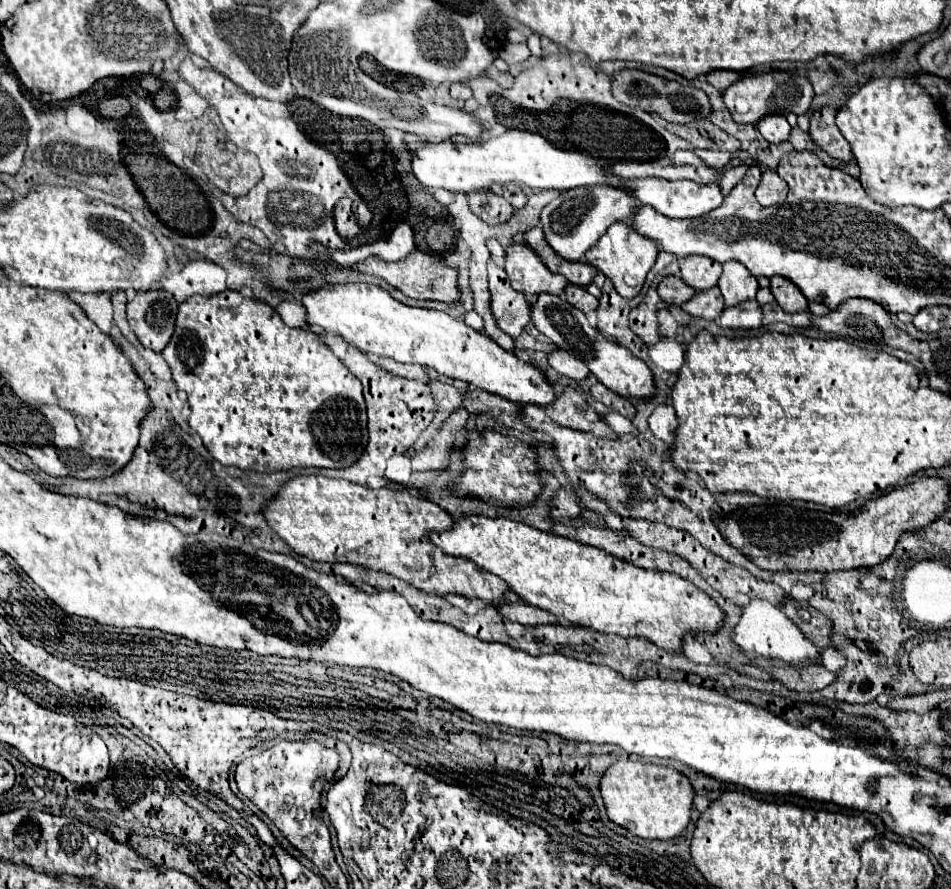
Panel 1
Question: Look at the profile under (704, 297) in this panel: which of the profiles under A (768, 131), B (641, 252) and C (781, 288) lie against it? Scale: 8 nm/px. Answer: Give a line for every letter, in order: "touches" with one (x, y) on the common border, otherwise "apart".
A: apart
B: apart
C: apart

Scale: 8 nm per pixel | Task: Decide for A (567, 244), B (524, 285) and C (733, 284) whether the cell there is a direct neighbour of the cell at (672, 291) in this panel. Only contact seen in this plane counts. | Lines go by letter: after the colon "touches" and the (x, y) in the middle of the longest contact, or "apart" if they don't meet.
A: apart
B: apart
C: apart

